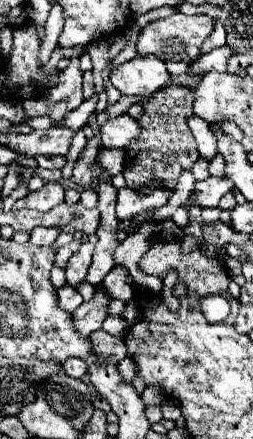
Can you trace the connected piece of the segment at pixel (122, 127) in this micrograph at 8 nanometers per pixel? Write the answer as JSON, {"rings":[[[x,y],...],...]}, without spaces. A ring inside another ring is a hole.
{"rings":[[[130,115],[114,117],[114,119],[106,121],[100,129],[102,147],[126,149],[126,145],[130,145],[130,141],[134,141],[138,137],[138,131],[142,131],[142,127],[138,125],[138,121],[134,117],[130,117]]]}

